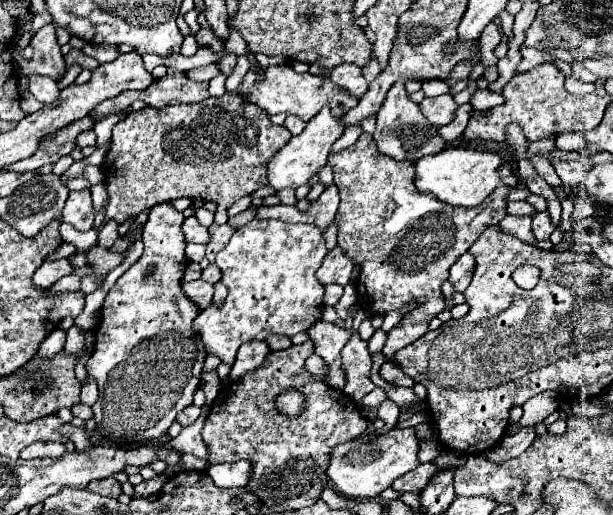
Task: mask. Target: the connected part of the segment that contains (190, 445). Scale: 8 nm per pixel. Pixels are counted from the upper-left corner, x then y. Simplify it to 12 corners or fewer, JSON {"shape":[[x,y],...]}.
{"shape":[[209,408],[166,446],[207,461],[209,446],[201,436]]}

